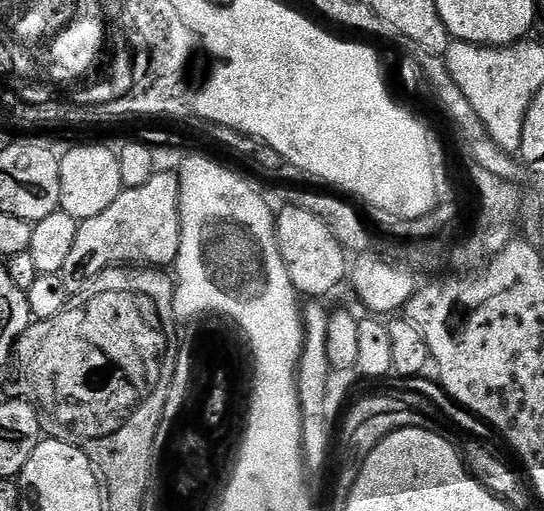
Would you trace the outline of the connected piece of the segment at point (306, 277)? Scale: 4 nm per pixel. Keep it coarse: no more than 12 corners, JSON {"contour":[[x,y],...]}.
{"contour":[[279,207],[288,278],[303,297],[344,284],[348,253],[316,214]]}

